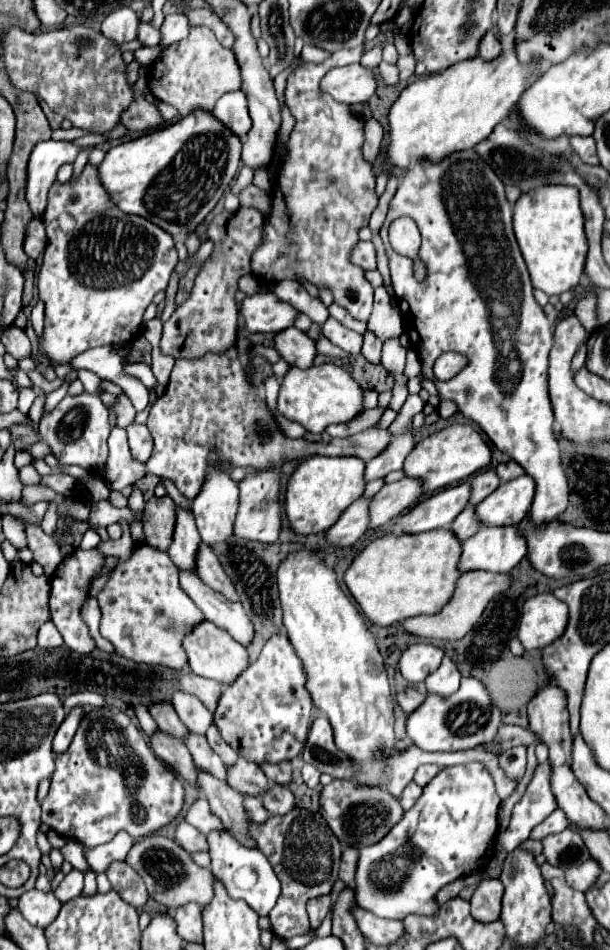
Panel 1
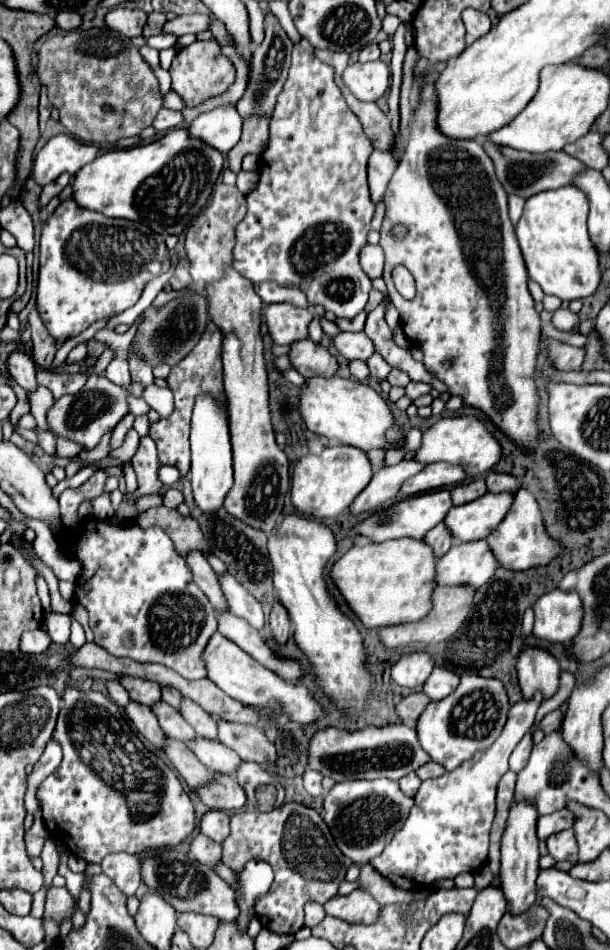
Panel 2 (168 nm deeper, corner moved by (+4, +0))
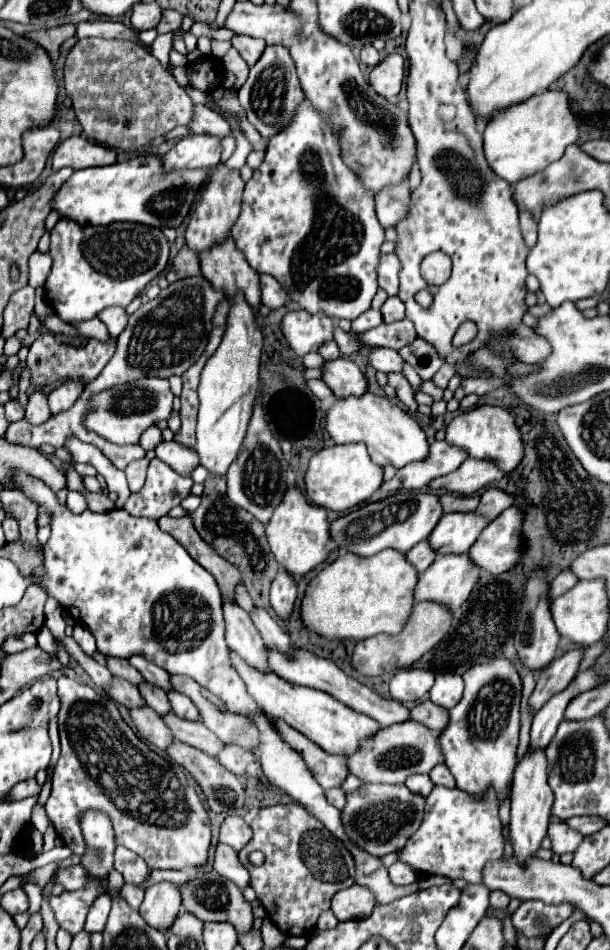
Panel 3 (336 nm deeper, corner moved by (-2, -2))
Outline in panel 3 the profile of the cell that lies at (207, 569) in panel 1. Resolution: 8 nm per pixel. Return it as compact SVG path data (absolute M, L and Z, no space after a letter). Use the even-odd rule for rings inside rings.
M254 607L250 611L250 619L256 625L256 629L260 631L266 647L278 649L278 651L284 651L284 653L288 653L292 649L288 633L270 617L270 613L264 607Z

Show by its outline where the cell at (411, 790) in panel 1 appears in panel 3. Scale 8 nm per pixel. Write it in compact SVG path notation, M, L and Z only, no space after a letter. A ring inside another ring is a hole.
M416 775L416 777L408 777L406 787L408 787L412 793L416 793L416 795L426 797L426 795L432 791L434 785L432 785L432 781L430 781L428 775Z

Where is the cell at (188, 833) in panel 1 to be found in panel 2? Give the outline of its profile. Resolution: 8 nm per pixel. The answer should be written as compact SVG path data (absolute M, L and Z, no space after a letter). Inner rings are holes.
M198 833L190 843L190 855L202 865L214 867L222 861L222 845L214 843L212 839L206 839L206 835Z

